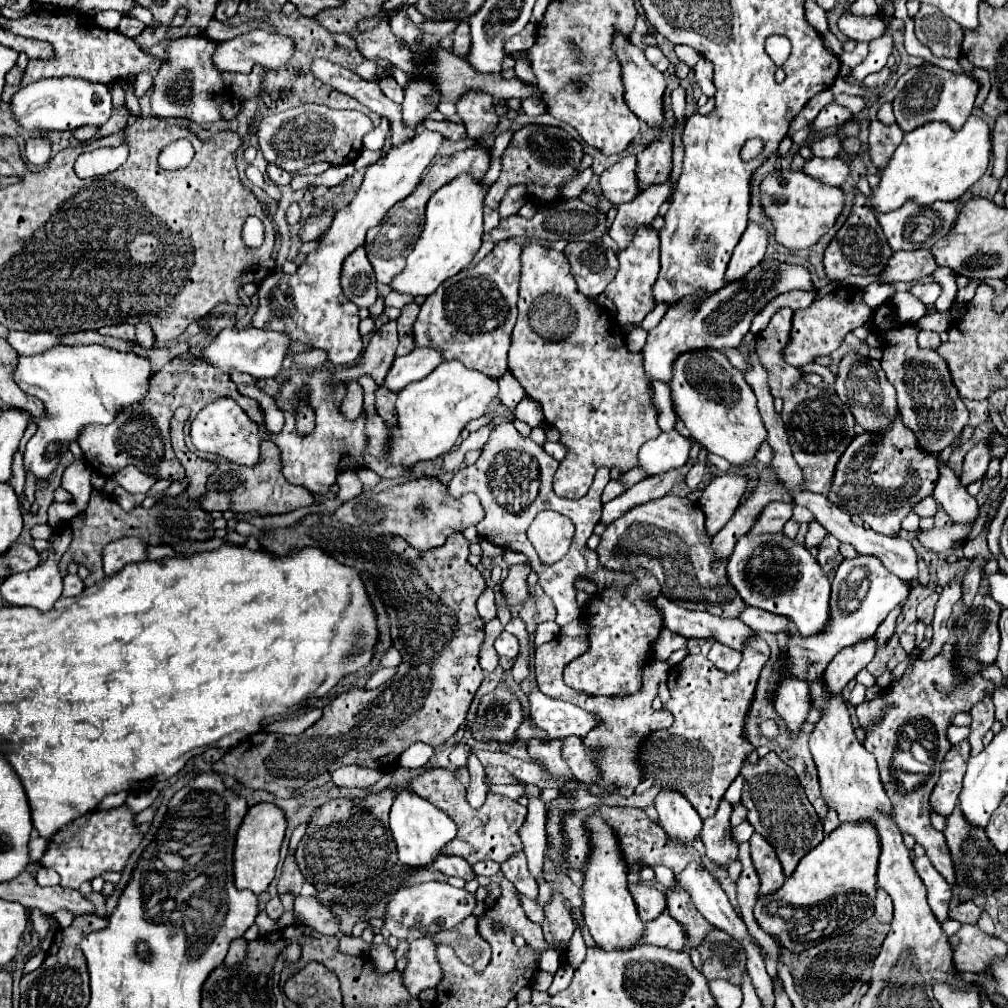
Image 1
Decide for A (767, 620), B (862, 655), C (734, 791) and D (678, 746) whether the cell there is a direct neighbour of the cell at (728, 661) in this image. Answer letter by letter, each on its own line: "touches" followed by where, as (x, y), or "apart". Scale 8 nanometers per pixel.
A: apart
B: apart
C: apart
D: touches (721, 669)

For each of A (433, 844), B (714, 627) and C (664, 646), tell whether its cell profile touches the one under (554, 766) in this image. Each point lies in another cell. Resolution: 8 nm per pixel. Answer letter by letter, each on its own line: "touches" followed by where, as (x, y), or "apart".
A: apart
B: apart
C: apart

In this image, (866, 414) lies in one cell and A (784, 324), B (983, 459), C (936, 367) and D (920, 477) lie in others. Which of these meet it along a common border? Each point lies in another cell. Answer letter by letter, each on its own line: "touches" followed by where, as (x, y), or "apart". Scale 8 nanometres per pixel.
A: touches (846, 405)
B: apart
C: touches (890, 383)
D: touches (884, 426)

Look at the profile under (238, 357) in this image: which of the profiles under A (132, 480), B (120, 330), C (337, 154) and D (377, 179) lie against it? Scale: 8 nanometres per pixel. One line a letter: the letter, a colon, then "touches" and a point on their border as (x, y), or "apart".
A: apart
B: apart
C: apart
D: touches (276, 331)

